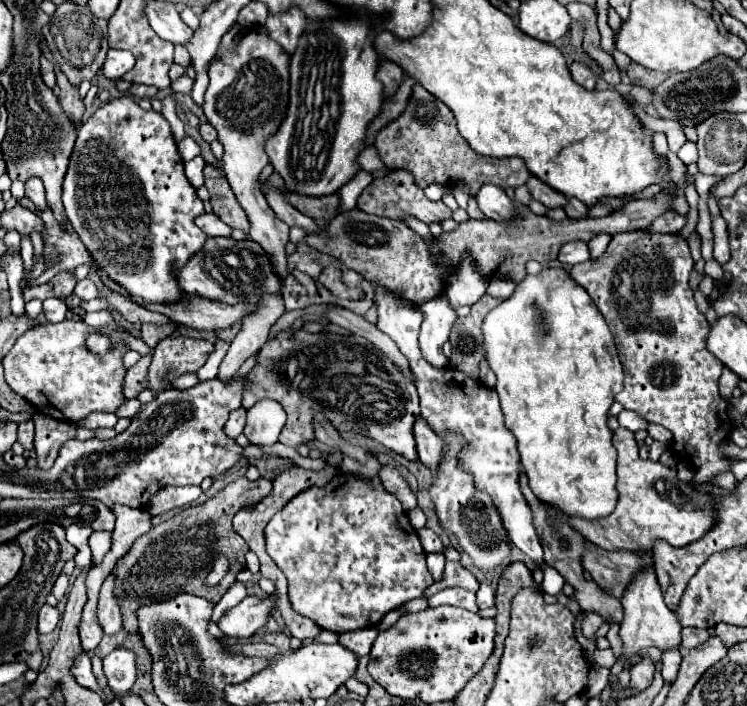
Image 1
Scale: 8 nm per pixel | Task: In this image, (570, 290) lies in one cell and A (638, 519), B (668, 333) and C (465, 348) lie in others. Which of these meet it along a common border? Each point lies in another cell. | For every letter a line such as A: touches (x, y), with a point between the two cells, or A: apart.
A: touches (616, 487)
B: touches (608, 327)
C: touches (482, 329)

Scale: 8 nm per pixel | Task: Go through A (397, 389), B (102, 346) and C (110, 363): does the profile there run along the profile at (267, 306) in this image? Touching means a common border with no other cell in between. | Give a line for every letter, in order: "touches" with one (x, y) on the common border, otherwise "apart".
A: touches (262, 346)
B: apart
C: apart

